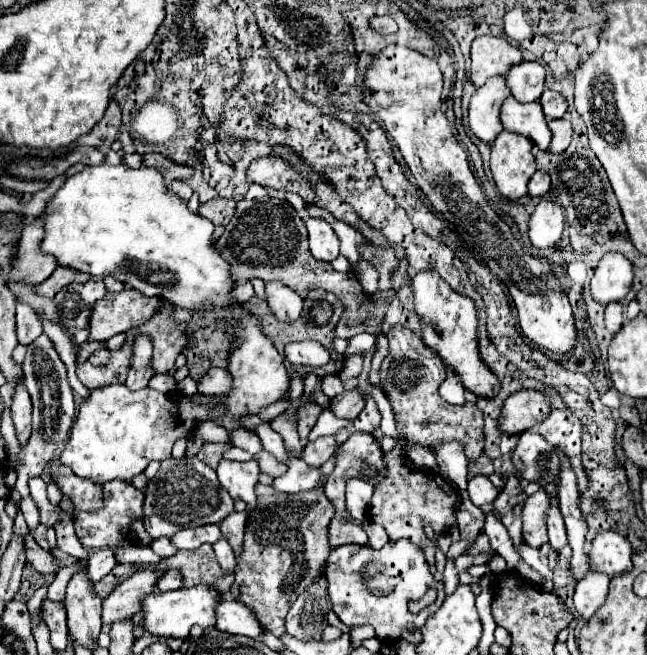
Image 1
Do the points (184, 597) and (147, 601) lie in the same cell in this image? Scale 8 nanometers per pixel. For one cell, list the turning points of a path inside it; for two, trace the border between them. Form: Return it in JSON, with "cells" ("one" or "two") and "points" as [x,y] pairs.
{"cells":"one","points":[[180,605]]}

